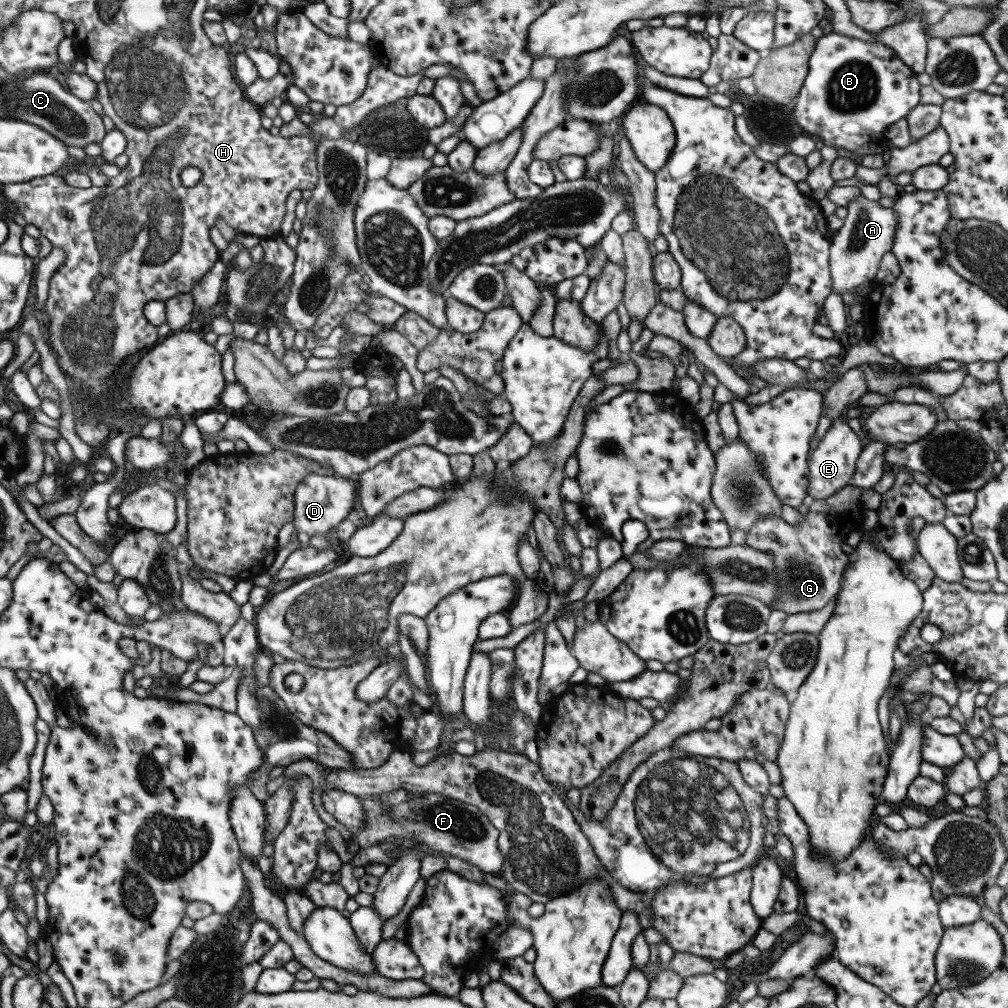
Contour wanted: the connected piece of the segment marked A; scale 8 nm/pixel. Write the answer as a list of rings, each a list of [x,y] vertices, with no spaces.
[[[859,195],[844,206],[847,216],[843,226],[831,236],[828,248],[828,267],[831,275],[832,291],[837,294],[852,292],[854,288],[869,284],[877,272],[881,257],[891,250],[897,227],[893,210],[880,206],[877,201],[867,200]]]

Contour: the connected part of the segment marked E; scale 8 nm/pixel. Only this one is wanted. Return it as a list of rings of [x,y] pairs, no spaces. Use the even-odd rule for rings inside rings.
[[[844,416],[833,419],[830,427],[813,448],[811,457],[806,459],[808,462],[806,488],[808,500],[827,498],[847,485],[854,473],[856,460],[863,446],[864,441],[859,440],[859,437],[853,433]]]

